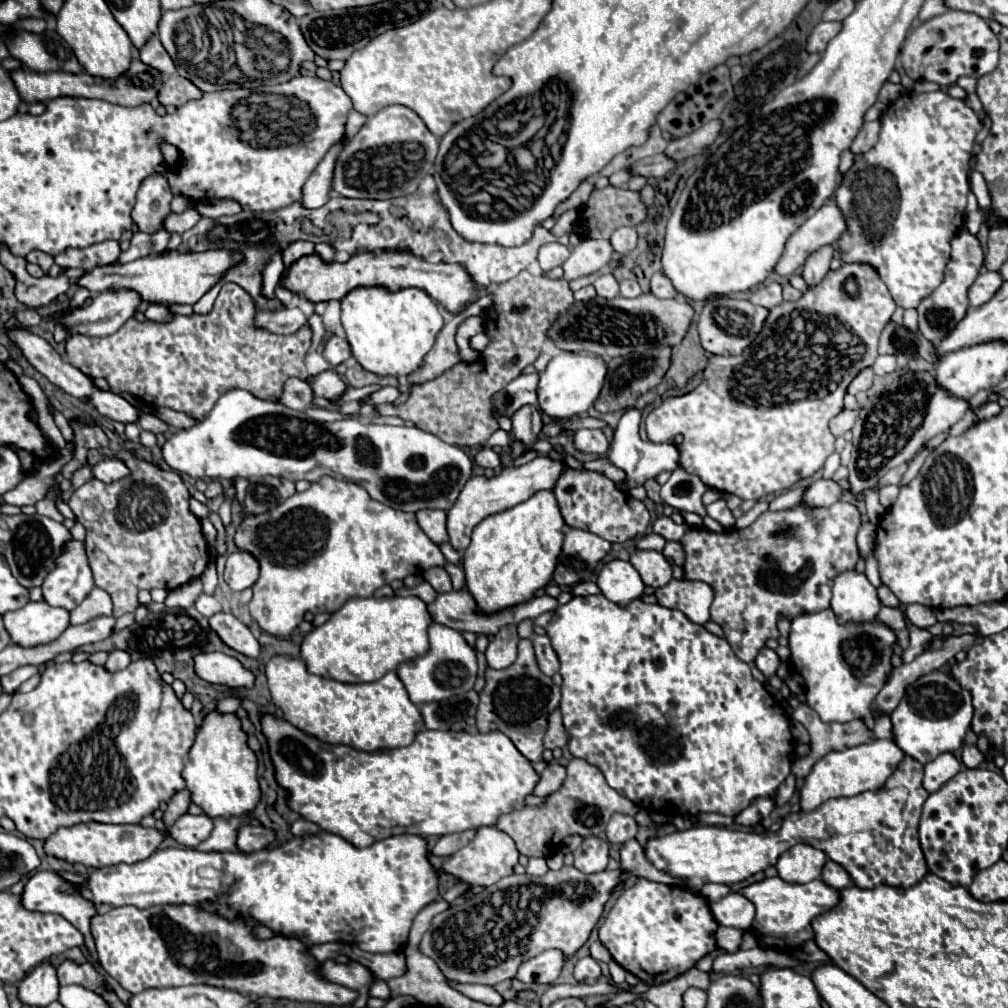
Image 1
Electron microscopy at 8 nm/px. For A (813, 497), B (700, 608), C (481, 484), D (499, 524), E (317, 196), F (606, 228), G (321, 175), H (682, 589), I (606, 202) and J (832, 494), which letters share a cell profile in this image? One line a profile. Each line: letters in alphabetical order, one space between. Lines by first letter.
A J
B H
C
D
E G
F I

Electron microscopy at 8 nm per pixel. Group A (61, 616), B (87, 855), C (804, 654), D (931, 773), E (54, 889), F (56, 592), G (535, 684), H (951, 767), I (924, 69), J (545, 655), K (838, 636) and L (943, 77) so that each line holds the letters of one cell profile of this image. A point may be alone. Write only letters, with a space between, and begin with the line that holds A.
A
B
C K
D H
E
F
G
I L
J

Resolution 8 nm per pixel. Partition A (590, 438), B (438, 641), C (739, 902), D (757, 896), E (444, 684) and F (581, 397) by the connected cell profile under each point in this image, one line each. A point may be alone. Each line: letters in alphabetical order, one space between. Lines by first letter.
A
B E
C
D
F

